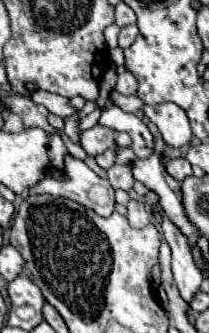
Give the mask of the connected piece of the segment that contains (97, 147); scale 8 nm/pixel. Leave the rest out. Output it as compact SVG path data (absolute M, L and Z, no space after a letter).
M94 125L92 129L84 131L80 135L80 145L84 147L84 151L88 155L100 155L106 149L114 147L114 139L116 139L116 131L110 127L102 127L102 125Z

